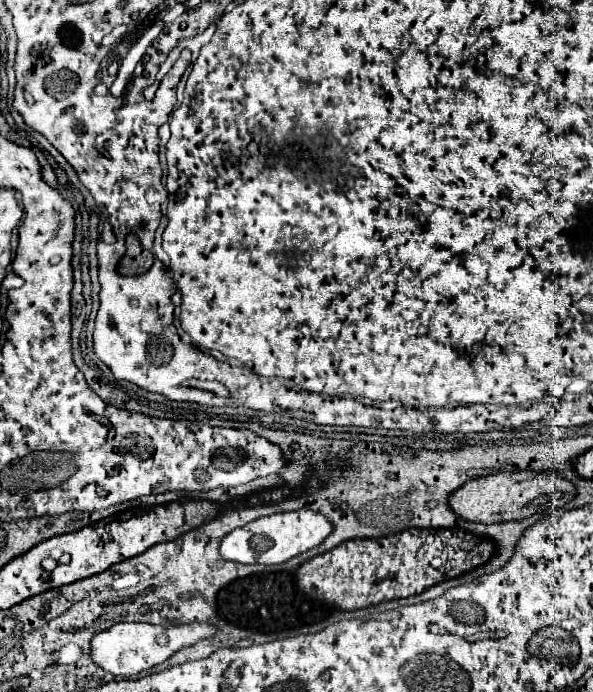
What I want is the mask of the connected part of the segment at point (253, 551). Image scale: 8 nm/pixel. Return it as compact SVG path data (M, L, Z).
M298 509L290 513L276 513L268 517L260 517L250 521L248 525L230 531L220 541L220 555L226 561L236 563L262 563L262 565L278 565L294 555L300 555L316 545L320 545L332 531L332 523L318 511L310 509Z

